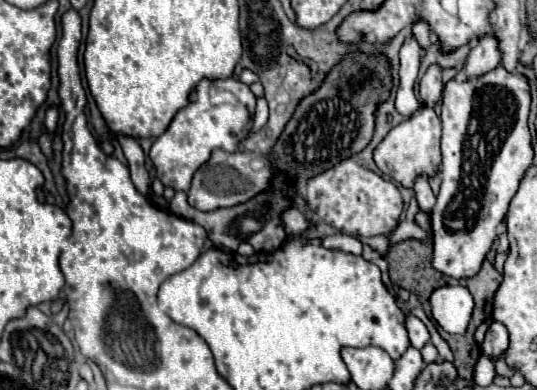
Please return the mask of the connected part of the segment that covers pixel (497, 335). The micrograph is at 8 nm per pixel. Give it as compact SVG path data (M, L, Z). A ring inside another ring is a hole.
M492 322L490 330L486 332L484 342L480 344L482 356L486 356L486 358L490 358L492 362L496 362L496 360L502 358L502 354L506 352L506 346L508 346L506 326L502 326L500 322Z

